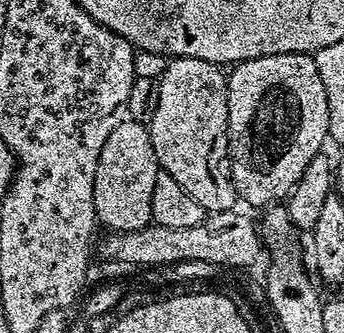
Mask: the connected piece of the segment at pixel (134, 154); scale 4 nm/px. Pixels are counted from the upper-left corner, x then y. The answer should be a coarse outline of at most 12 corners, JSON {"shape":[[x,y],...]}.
{"shape":[[122,119],[98,155],[94,211],[118,233],[153,224],[147,125]]}

